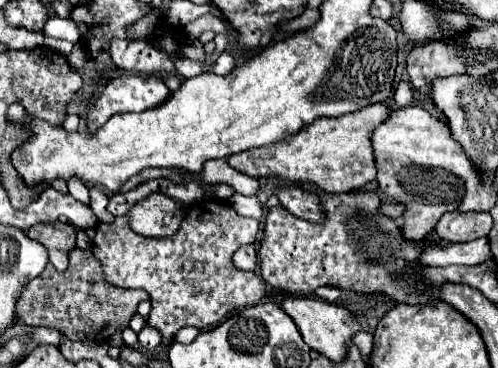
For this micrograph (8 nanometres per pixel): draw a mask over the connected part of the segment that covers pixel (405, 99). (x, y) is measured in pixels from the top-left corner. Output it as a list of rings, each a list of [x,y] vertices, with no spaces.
[[[399,82],[399,84],[397,84],[397,90],[395,90],[393,100],[395,100],[397,106],[407,106],[407,104],[411,104],[413,92],[411,92],[411,86],[409,86],[408,82]]]

